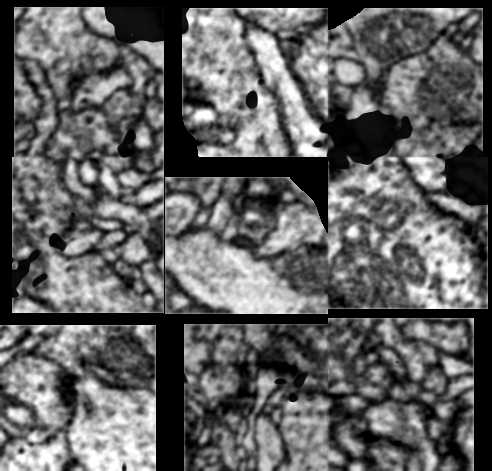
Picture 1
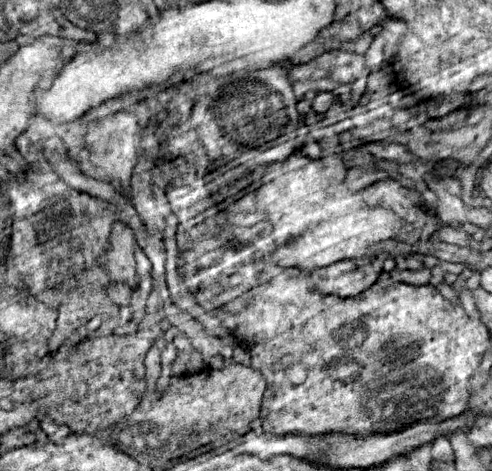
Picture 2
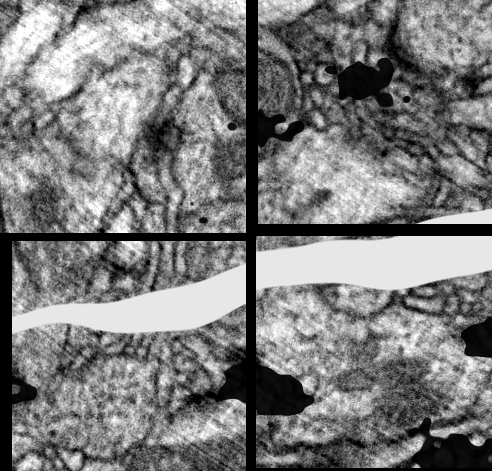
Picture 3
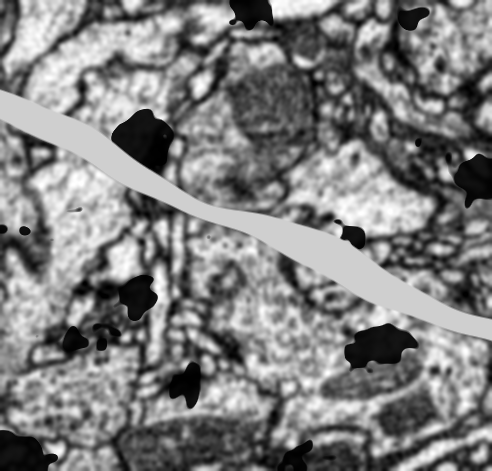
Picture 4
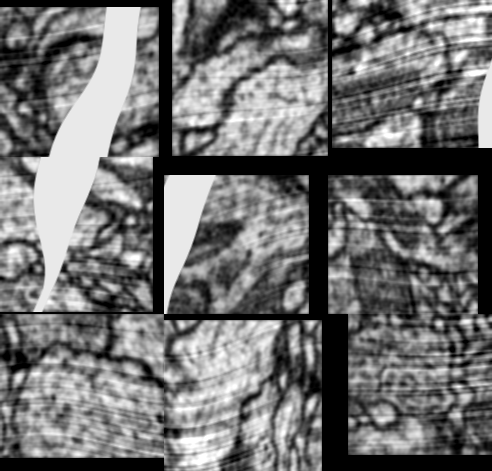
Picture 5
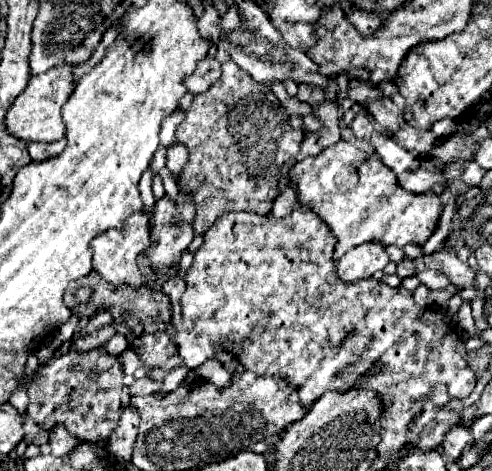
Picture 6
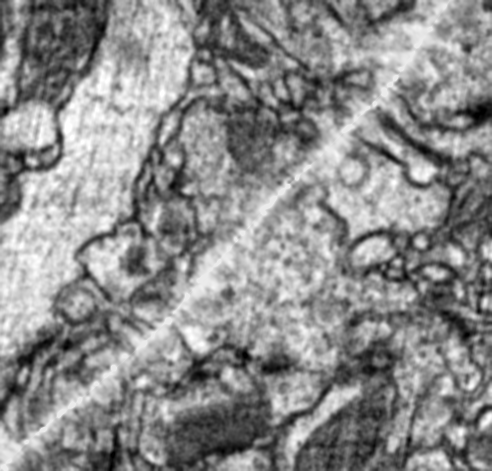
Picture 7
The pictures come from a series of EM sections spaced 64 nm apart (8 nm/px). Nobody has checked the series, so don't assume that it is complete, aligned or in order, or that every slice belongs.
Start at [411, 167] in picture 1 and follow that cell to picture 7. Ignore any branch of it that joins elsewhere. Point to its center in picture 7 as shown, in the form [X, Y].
[369, 252]

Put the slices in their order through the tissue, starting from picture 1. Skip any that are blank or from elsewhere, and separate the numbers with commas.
1, 2, 3, 4, 5, 6, 7

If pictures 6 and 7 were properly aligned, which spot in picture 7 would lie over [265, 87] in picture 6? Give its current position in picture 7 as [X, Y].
[259, 94]

